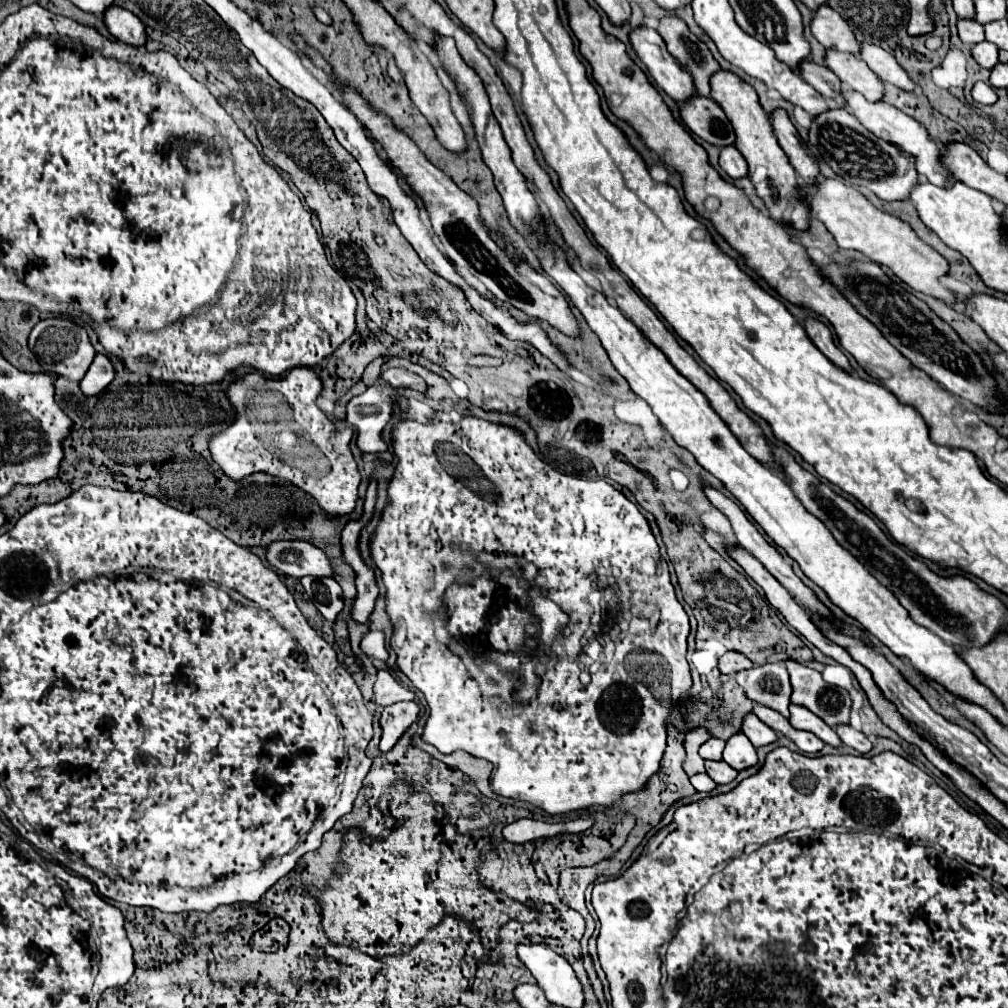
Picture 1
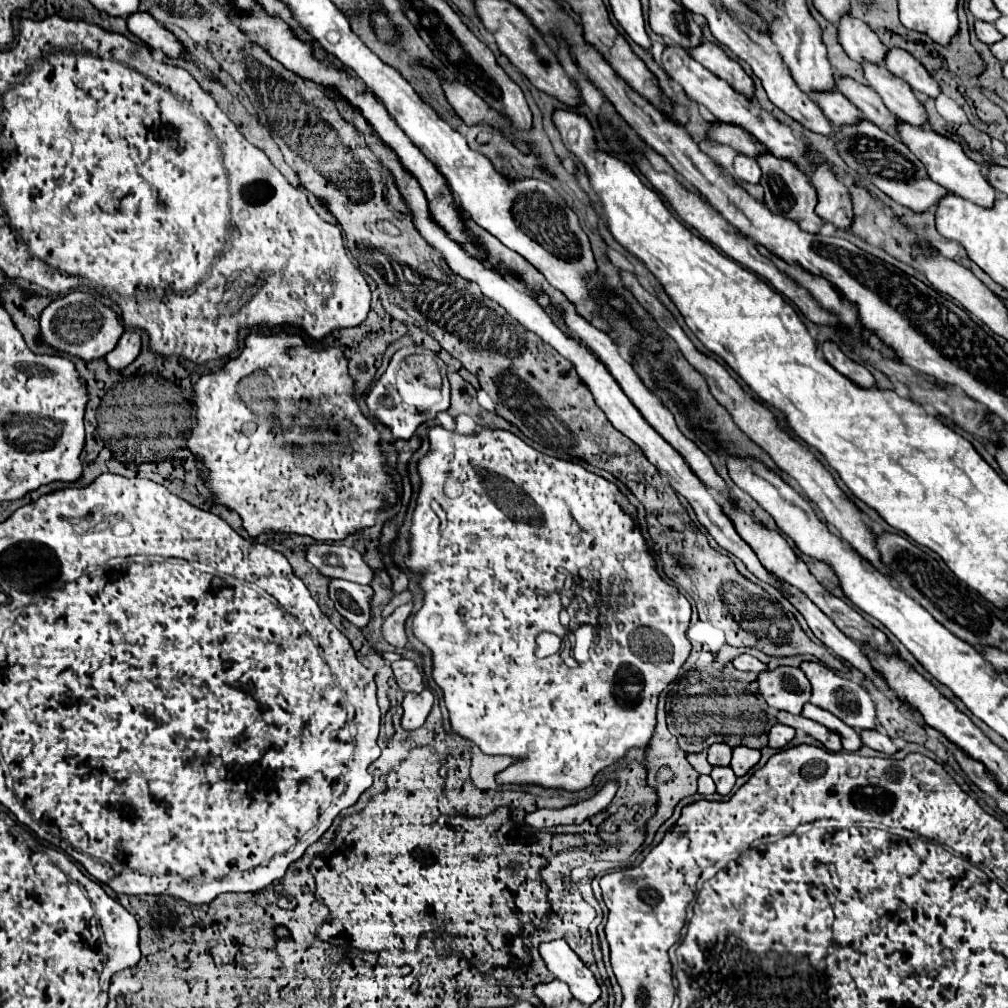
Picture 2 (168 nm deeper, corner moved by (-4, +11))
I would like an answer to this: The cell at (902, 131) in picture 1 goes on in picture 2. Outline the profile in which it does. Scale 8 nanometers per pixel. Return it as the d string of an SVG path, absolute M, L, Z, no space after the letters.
M898 122L898 138L910 148L910 152L914 152L914 154L922 160L922 164L924 164L926 170L928 170L928 176L930 176L934 182L938 182L938 184L944 186L946 190L950 190L950 192L958 194L960 198L970 200L970 202L974 202L974 204L978 204L978 206L986 206L986 208L994 206L996 190L994 190L992 184L984 178L982 166L976 164L974 160L970 160L970 158L964 154L962 146L960 146L958 142L948 140L948 138L936 134L928 124L916 128L916 126L910 126L910 124L906 124L906 122Z

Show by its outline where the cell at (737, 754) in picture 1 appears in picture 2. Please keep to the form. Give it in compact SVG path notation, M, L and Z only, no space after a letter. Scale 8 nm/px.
M738 746L732 752L732 764L730 764L730 768L734 770L736 776L744 776L758 760L760 760L760 750Z

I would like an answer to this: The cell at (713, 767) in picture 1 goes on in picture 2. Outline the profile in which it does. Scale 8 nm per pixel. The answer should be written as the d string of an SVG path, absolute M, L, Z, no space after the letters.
M726 766L726 768L714 768L712 770L712 780L714 780L714 784L716 784L716 792L720 794L720 796L726 796L726 794L730 794L730 790L734 788L734 784L736 784L736 776L734 776L734 772Z

